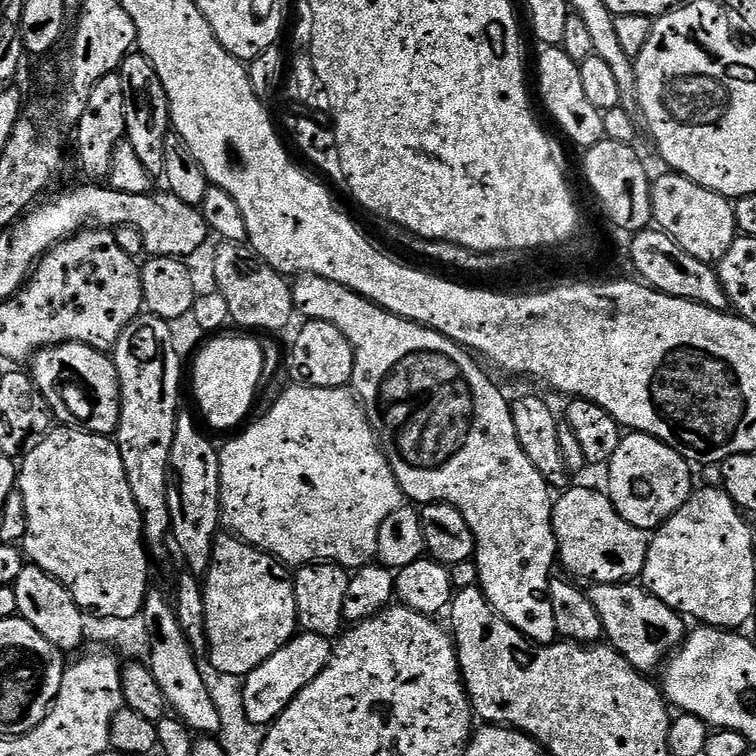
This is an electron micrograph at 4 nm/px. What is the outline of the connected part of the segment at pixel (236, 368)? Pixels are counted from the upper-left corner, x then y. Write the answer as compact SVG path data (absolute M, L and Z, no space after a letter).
M228 334L209 339L195 353L192 392L196 395L196 404L210 427L239 429L249 419L248 411L256 400L256 387L264 376L264 348L258 341L251 340L256 338L248 334L224 335Z

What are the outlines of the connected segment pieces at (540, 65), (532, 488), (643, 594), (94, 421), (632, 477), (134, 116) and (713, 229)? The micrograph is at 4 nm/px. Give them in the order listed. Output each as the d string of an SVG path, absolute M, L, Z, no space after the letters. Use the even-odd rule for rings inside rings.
M548 46L543 51L540 61L536 64L536 80L540 83L540 100L544 103L545 110L552 115L553 122L580 147L580 150L592 148L599 140L605 139L604 113L600 112L586 99L578 61L570 58L570 54L566 54L564 49L559 46Z
M303 275L292 284L292 306L299 315L301 312L301 317L310 320L325 320L334 326L338 326L338 330L342 330L342 334L346 334L346 338L352 343L354 374L352 375L351 387L359 399L364 413L368 416L370 426L376 432L376 439L384 452L384 457L388 460L390 470L394 470L394 478L398 482L401 493L407 499L409 496L410 499L417 500L417 502L412 502L420 506L439 502L457 508L462 514L462 518L466 518L466 526L470 526L470 530L474 534L474 542L476 543L474 553L476 578L478 586L484 591L484 597L490 602L490 606L494 606L494 610L498 615L506 618L506 622L510 622L510 626L514 626L514 630L518 630L532 643L539 645L557 643L558 633L554 622L554 606L550 606L548 601L548 586L550 577L553 575L553 573L551 574L552 564L554 568L558 560L556 535L552 525L554 496L553 493L548 493L550 491L548 481L536 469L534 462L530 462L530 458L526 458L526 454L518 442L518 434L514 434L514 418L512 417L512 405L509 397L504 397L500 393L499 386L476 365L477 357L469 349L461 348L459 344L432 328L426 328L422 324L415 324L412 320L404 320L402 317L388 312L385 308L377 308L371 300L358 295L357 292L351 292L345 284L330 282L321 276Z
M639 583L592 584L587 589L587 594L590 602L594 602L594 610L598 610L598 618L602 618L607 643L615 648L618 654L622 654L622 658L626 658L626 662L630 662L630 666L634 666L640 672L652 674L656 667L659 669L665 663L669 654L675 653L681 647L686 636L685 617L670 606L666 606L666 602L654 598L654 594L650 594L648 589Z
M57 344L42 348L30 364L38 390L47 393L63 380L81 380L86 391L92 395L92 409L88 412L87 431L99 436L111 437L120 421L120 379L115 359L107 352L99 352L85 344ZM36 371L36 372L35 372ZM48 372L52 372L48 376Z
M629 431L606 465L606 495L612 499L612 504L627 524L633 524L635 528L655 530L665 520L669 520L692 495L694 485L691 470L693 471L689 461L679 456L670 446L645 432Z
M139 50L129 52L128 57L120 63L118 71L122 78L122 98L126 102L126 142L134 146L134 154L138 154L142 166L146 166L153 178L163 177L166 166L166 138L170 134L172 115L168 109L162 78L158 78L152 63Z
M679 174L655 177L652 184L652 219L655 227L665 232L686 254L694 254L704 264L715 265L736 241L738 229L734 204L729 197L719 196Z

